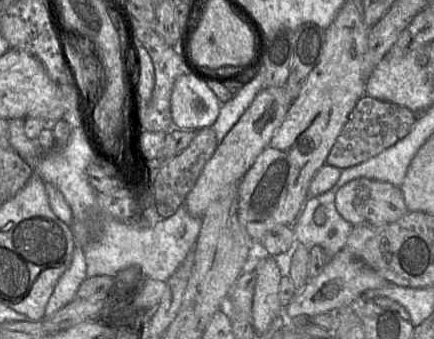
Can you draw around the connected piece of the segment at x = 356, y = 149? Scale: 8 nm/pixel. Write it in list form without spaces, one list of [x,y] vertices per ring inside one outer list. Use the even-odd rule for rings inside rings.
[[[364,94],[350,113],[338,135],[326,163],[341,170],[358,165],[405,137],[417,120],[411,109]]]

